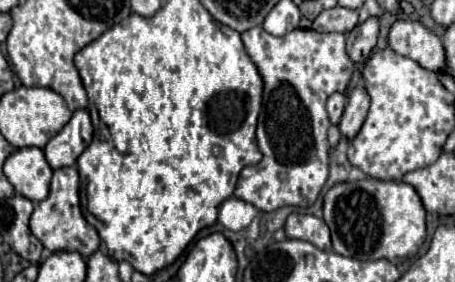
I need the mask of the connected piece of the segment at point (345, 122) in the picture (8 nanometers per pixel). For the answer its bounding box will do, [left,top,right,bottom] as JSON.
[339,85,371,139]

